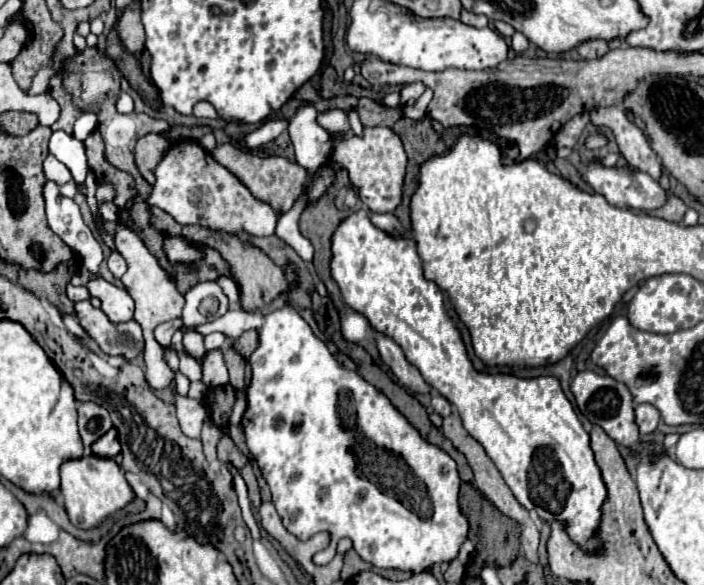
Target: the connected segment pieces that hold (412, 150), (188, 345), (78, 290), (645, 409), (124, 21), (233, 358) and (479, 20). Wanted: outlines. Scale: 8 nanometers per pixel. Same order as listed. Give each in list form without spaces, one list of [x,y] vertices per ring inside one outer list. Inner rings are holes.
[[[402,117],[396,125],[394,131],[400,135],[404,149],[408,153],[408,181],[414,181],[418,177],[418,167],[426,163],[426,159],[434,155],[446,155],[448,147],[436,135],[430,127],[430,119],[424,117],[420,121],[412,121],[408,117]]]
[[[188,331],[184,333],[182,343],[184,348],[192,357],[198,359],[206,354],[206,349],[204,347],[204,336],[195,331]]]
[[[68,285],[66,287],[66,293],[68,293],[68,297],[72,299],[72,301],[86,301],[86,299],[90,299],[90,293],[86,291],[86,287],[74,287],[74,285]]]
[[[636,405],[636,423],[642,435],[654,433],[660,421],[660,411],[654,405]]]
[[[132,3],[118,21],[118,37],[124,45],[124,49],[132,55],[140,55],[144,51],[144,27],[142,27],[142,17],[140,17],[140,3]]]
[[[224,347],[222,353],[224,353],[226,367],[230,371],[230,383],[234,385],[234,389],[242,389],[244,387],[244,359],[242,359],[242,355],[234,347]]]
[[[462,9],[462,17],[460,17],[462,23],[466,25],[472,25],[472,27],[478,27],[478,25],[488,25],[488,19],[484,15],[476,15],[476,13],[470,13],[466,9]]]

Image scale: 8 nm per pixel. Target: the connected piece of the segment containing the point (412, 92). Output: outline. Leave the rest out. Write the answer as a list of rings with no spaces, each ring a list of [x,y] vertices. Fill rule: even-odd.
[[[410,83],[410,85],[406,85],[402,91],[400,91],[400,95],[402,95],[402,103],[414,103],[422,93],[424,93],[424,85],[422,83]]]

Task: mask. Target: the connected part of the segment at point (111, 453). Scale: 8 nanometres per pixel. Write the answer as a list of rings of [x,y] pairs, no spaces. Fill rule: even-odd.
[[[114,427],[102,435],[102,439],[92,443],[92,453],[100,457],[116,457],[120,453],[120,443],[118,443],[118,431]]]

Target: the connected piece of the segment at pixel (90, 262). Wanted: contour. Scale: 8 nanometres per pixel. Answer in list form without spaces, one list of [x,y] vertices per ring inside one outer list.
[[[52,181],[44,183],[42,195],[46,201],[46,215],[52,231],[60,235],[60,239],[76,251],[82,265],[90,273],[100,273],[104,253],[92,231],[84,225],[78,205],[72,199],[62,197],[60,191],[56,189],[56,183]]]

